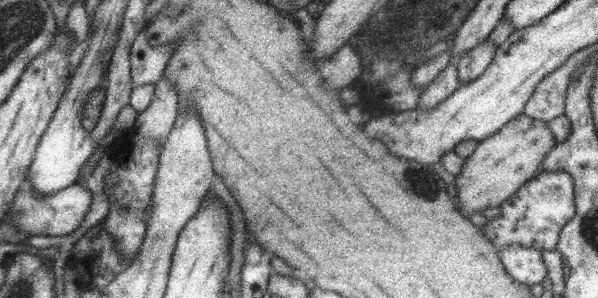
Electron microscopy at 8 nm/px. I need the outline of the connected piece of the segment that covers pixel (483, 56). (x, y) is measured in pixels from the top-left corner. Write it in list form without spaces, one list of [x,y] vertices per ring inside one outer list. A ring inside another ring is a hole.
[[[485,39],[465,53],[461,53],[461,57],[456,61],[457,79],[459,84],[465,84],[475,80],[491,62],[491,58],[495,56],[496,45]]]

